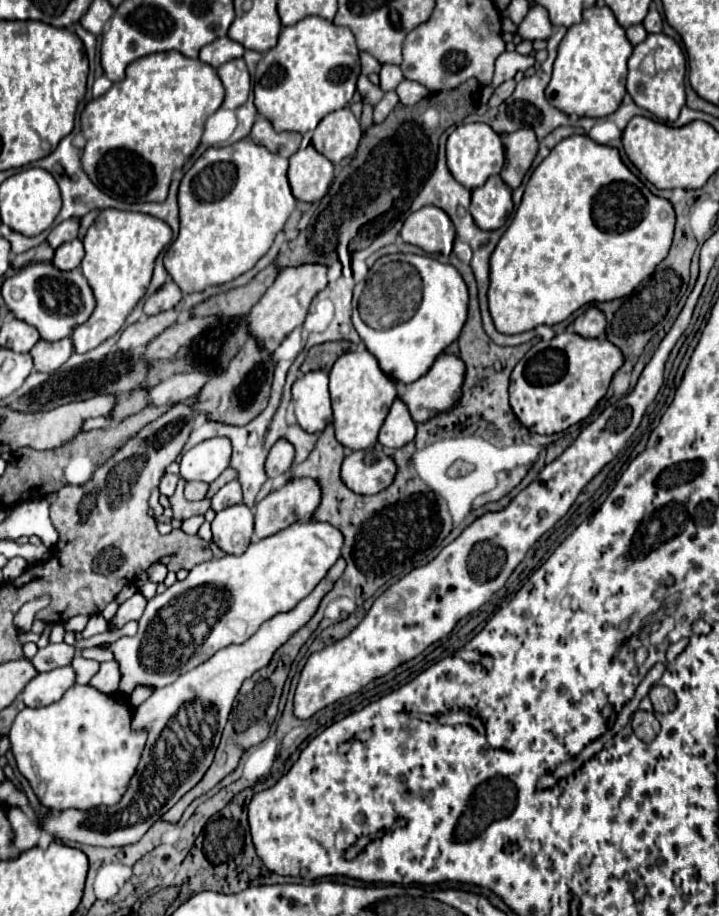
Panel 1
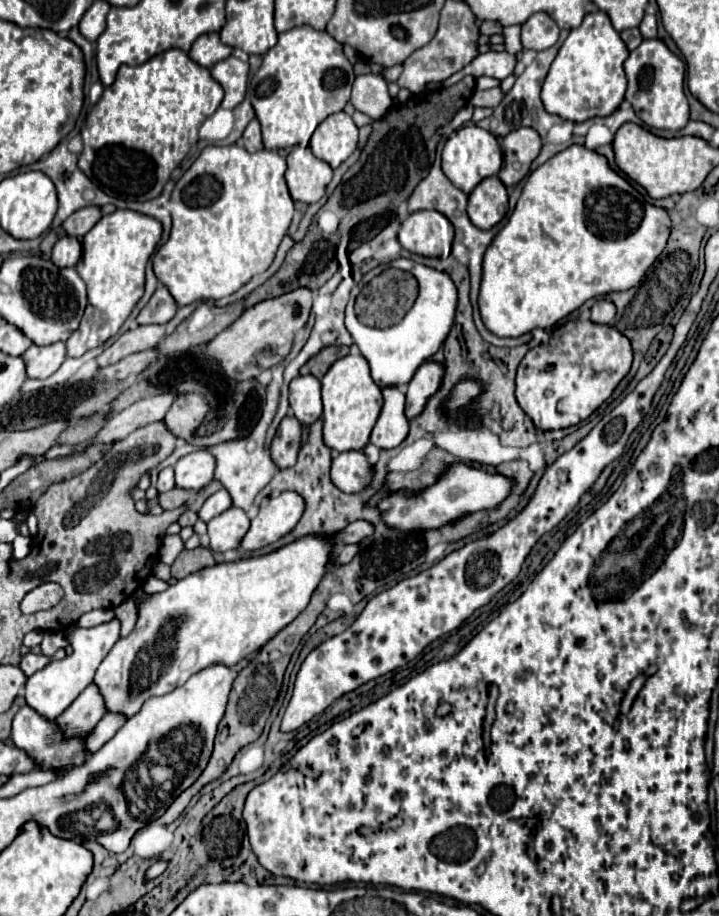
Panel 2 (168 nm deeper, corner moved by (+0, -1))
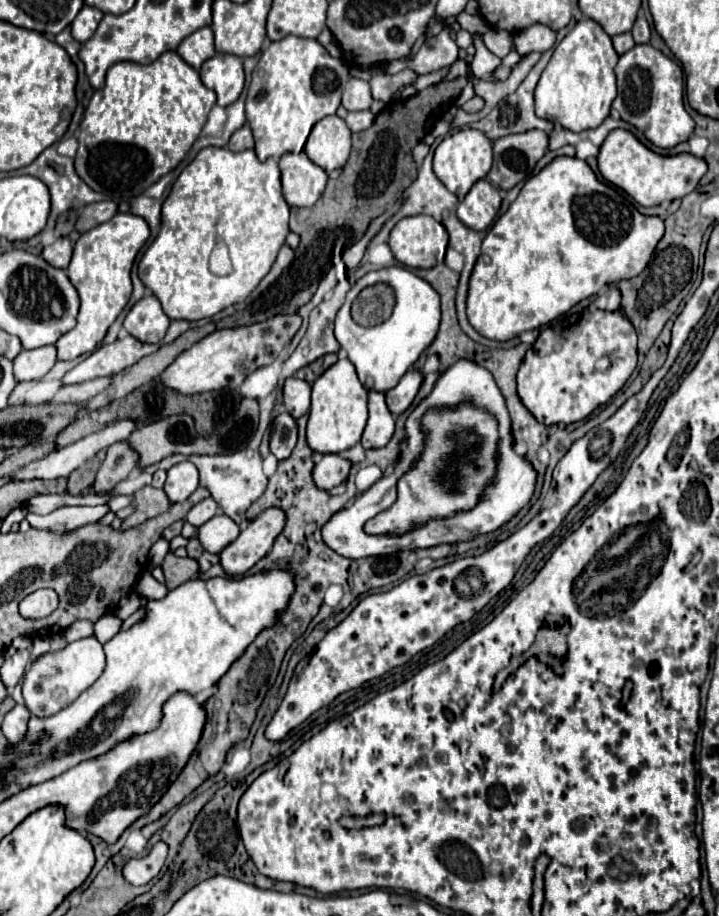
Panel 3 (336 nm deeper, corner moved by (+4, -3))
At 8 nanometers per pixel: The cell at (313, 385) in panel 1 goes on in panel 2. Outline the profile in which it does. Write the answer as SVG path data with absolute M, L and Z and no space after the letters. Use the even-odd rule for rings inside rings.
M311 374L293 378L293 382L289 384L289 404L295 412L295 418L301 424L311 426L323 414L321 382Z

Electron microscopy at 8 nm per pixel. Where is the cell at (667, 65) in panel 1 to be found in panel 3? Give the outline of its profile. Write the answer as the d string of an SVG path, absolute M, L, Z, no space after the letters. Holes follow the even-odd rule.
M639 44L619 58L615 74L617 98L611 108L619 112L621 120L635 126L653 146L659 148L673 148L689 140L695 124L683 104L683 70L679 64L651 44Z

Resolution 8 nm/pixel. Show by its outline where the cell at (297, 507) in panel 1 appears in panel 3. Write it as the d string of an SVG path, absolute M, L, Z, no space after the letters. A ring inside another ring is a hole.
M279 508L265 510L257 520L251 520L247 528L231 542L221 554L219 564L229 576L241 576L251 570L273 546L273 540L285 526L285 512Z

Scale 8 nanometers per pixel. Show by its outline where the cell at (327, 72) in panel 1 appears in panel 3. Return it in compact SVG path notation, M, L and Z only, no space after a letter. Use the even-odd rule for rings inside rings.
M287 36L271 42L251 74L245 102L257 158L265 162L267 158L279 160L287 152L301 152L311 128L325 116L335 114L347 82L349 66L341 58L333 58L317 40Z

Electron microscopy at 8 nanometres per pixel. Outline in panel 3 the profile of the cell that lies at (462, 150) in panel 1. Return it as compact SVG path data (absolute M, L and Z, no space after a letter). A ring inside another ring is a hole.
M461 128L455 130L451 134L447 134L441 144L435 148L433 154L433 172L437 174L437 178L445 184L445 188L453 194L457 194L459 200L465 198L465 194L469 192L469 188L487 176L487 172L491 170L491 140L479 132L479 130L471 130L471 128Z

